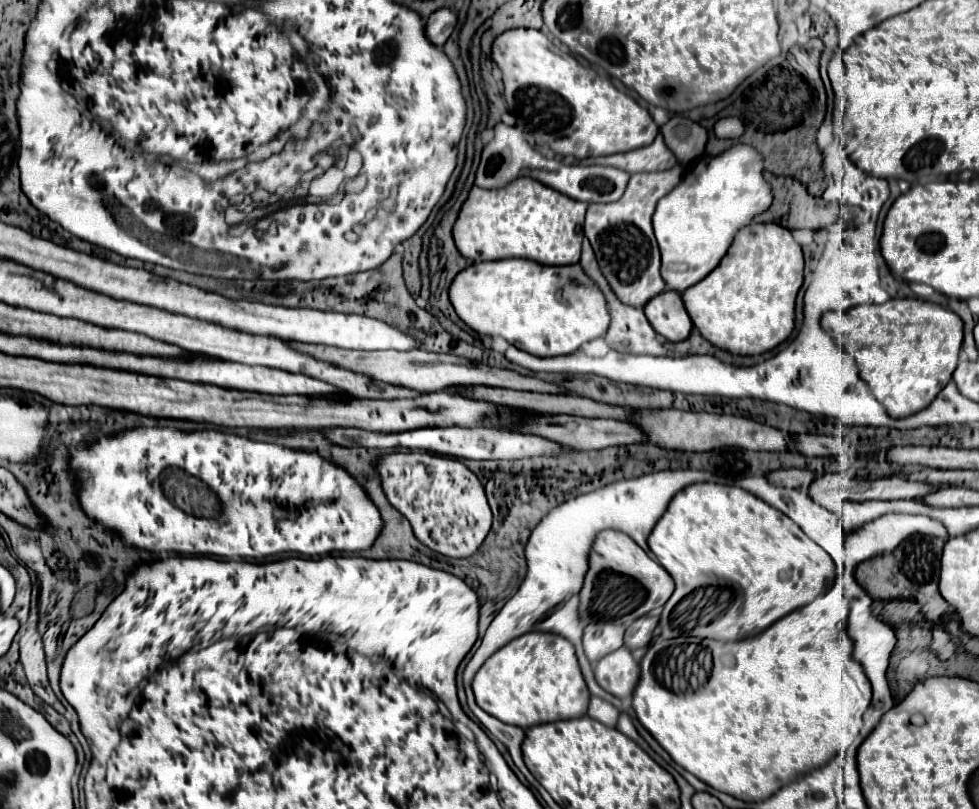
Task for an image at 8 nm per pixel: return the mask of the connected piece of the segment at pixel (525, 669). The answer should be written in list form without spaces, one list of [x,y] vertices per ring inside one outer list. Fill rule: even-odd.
[[[529,631],[495,651],[475,673],[473,693],[483,711],[523,729],[581,717],[587,713],[589,703],[589,691],[581,677],[573,645],[561,635],[541,631]]]

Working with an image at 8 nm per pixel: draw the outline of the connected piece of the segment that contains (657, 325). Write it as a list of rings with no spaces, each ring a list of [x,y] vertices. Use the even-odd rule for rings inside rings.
[[[667,289],[661,295],[653,297],[645,305],[645,315],[653,325],[653,329],[673,343],[687,339],[693,329],[693,321],[685,309],[685,303],[679,291]]]

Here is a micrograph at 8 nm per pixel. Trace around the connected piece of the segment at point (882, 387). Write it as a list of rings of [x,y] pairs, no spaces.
[[[907,297],[907,299],[889,299],[887,303],[881,303],[881,305],[857,305],[857,307],[849,309],[847,313],[839,313],[839,315],[843,315],[841,321],[835,323],[835,327],[831,327],[833,339],[843,347],[845,351],[843,353],[845,353],[845,355],[848,355],[848,351],[855,351],[853,357],[855,357],[855,361],[857,361],[857,369],[859,369],[861,379],[869,385],[869,389],[873,391],[873,395],[877,397],[877,401],[887,407],[887,411],[889,411],[891,417],[895,417],[895,419],[909,417],[909,415],[913,415],[913,413],[917,413],[917,411],[929,407],[929,403],[937,397],[937,393],[951,381],[951,375],[953,375],[953,371],[955,371],[955,367],[957,367],[959,349],[961,349],[961,343],[963,343],[963,323],[961,323],[961,317],[959,317],[957,313],[953,313],[953,311],[949,311],[949,309],[937,305],[937,303],[931,303],[931,301],[921,301],[921,299],[909,299],[909,297]]]

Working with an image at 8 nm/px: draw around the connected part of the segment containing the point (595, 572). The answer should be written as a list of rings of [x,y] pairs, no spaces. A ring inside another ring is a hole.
[[[605,529],[597,533],[597,539],[593,541],[593,547],[589,551],[589,571],[579,591],[579,619],[583,625],[595,623],[595,621],[617,621],[617,623],[629,625],[635,619],[647,615],[651,609],[665,605],[667,599],[673,595],[673,587],[675,585],[669,573],[657,561],[649,559],[647,553],[629,535],[621,531]]]

